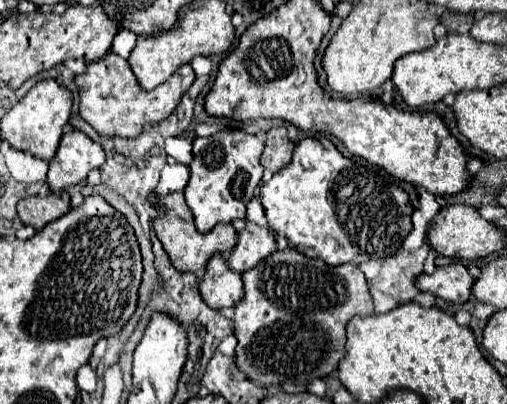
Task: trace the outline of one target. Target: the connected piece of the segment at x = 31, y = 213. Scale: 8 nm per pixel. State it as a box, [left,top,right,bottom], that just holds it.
[18,191,70,231]

